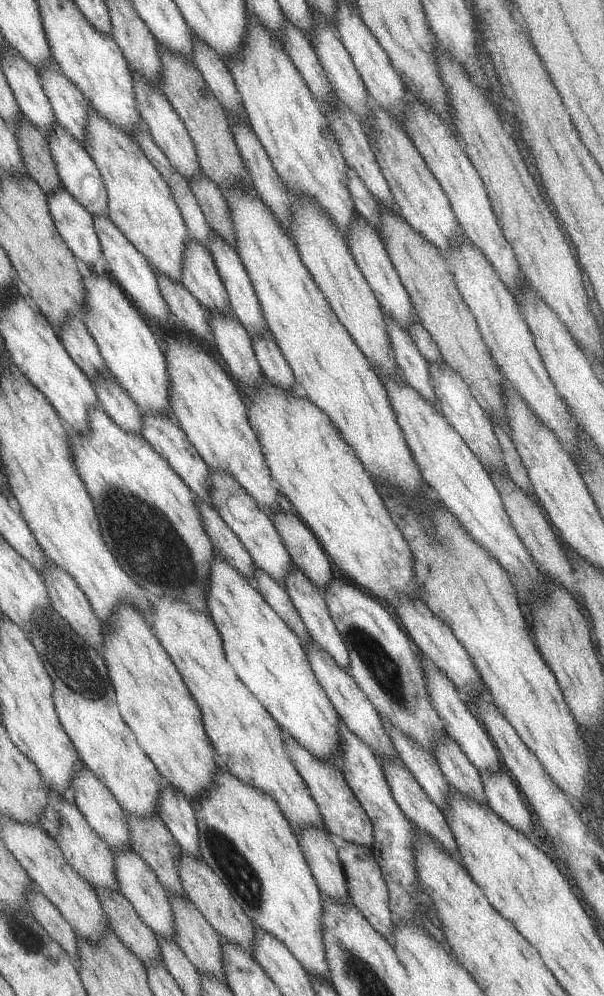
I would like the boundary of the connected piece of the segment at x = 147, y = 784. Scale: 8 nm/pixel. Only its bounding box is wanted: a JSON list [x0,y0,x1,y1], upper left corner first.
[25,607,167,818]

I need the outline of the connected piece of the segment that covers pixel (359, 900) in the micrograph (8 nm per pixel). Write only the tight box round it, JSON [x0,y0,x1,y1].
[338,841,395,946]

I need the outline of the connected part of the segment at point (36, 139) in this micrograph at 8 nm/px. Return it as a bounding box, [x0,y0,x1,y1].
[13,120,61,196]

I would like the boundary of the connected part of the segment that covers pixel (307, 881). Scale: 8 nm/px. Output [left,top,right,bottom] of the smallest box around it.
[194,769,330,980]

